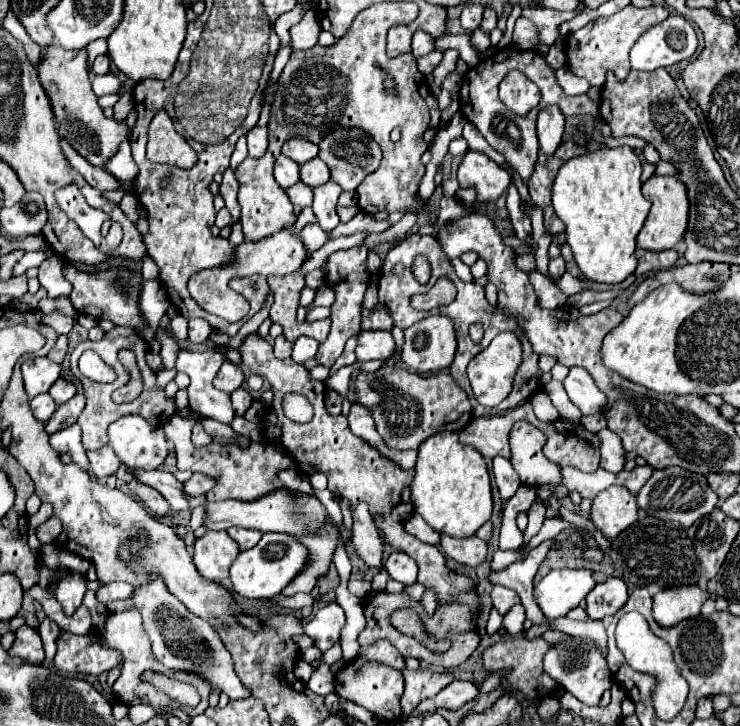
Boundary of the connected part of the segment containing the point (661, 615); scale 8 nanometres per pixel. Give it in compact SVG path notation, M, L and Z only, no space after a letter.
M692 584L678 588L664 588L654 596L654 618L660 626L670 628L676 622L698 616L710 592Z

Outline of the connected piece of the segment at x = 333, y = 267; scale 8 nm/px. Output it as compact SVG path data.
M354 246L354 248L348 248L348 250L338 250L332 256L328 256L324 280L326 280L328 288L336 294L336 300L330 306L330 312L332 312L330 314L330 320L332 320L330 334L328 334L326 342L320 344L318 354L316 354L318 360L320 360L320 364L324 364L324 366L332 366L336 362L336 358L342 354L346 340L352 334L360 332L362 298L364 298L364 292L366 292L368 282L370 282L370 270L366 266L366 254L368 254L366 246Z

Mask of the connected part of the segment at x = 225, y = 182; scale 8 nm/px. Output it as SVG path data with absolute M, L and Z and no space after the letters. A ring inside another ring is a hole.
M228 168L222 176L222 184L220 184L220 194L226 200L226 208L232 214L234 222L240 218L240 206L238 206L238 180L234 176L234 170Z

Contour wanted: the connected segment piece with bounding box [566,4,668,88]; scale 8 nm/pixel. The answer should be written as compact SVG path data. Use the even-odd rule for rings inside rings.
M626 6L620 12L612 14L610 18L596 18L578 32L570 36L570 46L566 46L566 60L568 68L580 76L586 78L592 86L602 86L604 84L604 74L606 70L612 70L620 80L626 78L630 72L630 62L628 62L628 52L632 44L652 26L660 24L668 16L668 10L664 6L650 6L650 8L636 8L636 6ZM572 40L576 42L572 46Z

